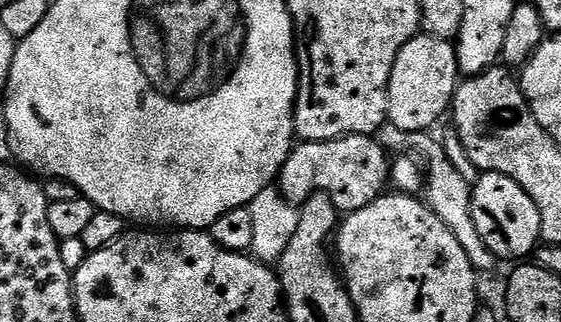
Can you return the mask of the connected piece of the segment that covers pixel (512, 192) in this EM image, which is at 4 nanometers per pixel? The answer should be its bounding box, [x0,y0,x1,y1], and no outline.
[472,173,542,259]

